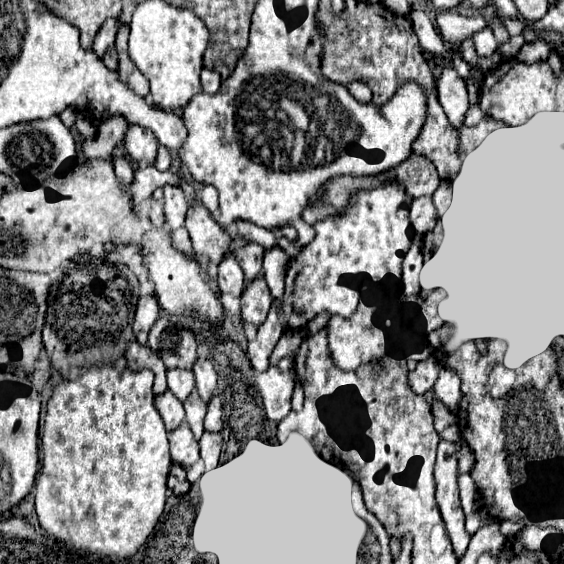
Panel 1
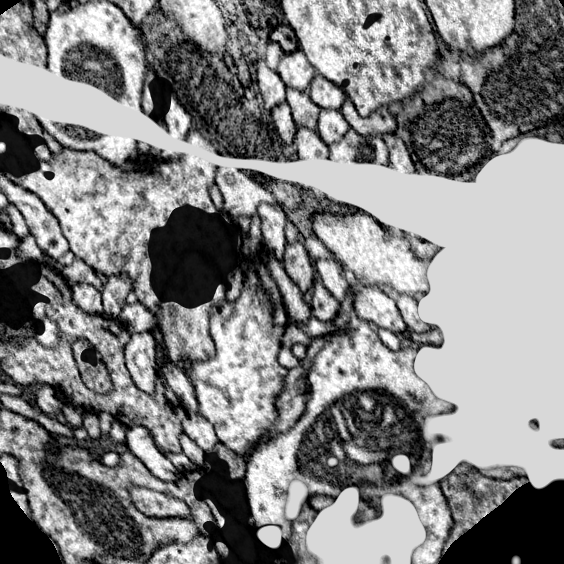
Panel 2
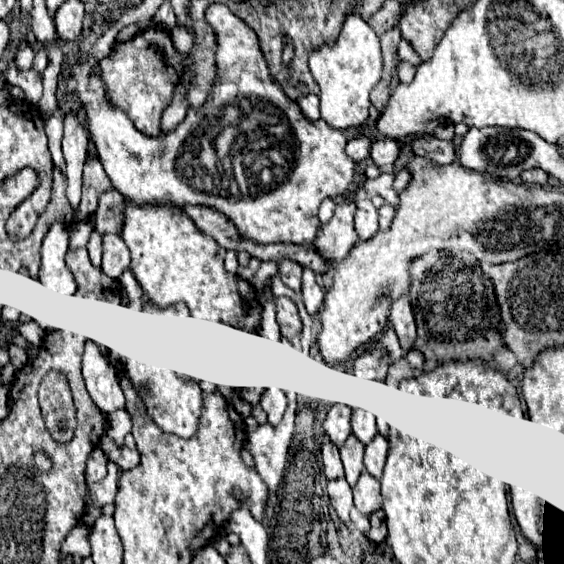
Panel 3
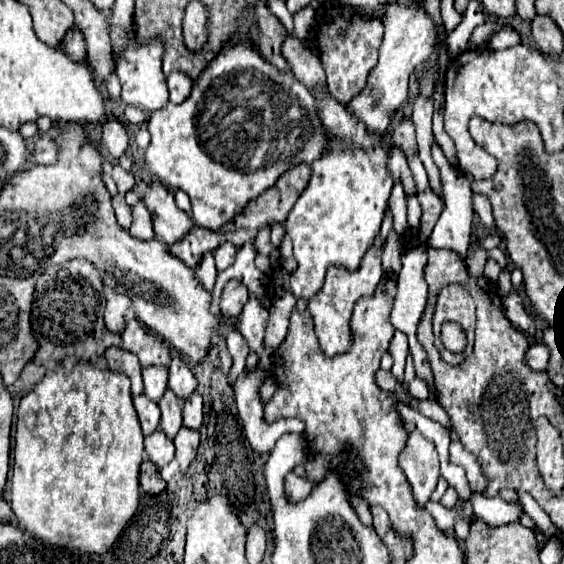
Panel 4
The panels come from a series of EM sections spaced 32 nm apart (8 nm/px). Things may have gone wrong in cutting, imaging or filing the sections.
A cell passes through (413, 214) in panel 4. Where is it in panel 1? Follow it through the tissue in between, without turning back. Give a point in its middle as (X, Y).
(443, 199)

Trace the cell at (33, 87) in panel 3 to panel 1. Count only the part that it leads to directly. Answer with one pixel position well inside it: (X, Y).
(485, 43)

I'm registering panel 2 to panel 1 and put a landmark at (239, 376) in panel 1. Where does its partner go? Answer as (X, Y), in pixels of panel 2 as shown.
(277, 186)

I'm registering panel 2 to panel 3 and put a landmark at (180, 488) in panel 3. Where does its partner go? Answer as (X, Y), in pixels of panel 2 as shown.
(146, 217)

